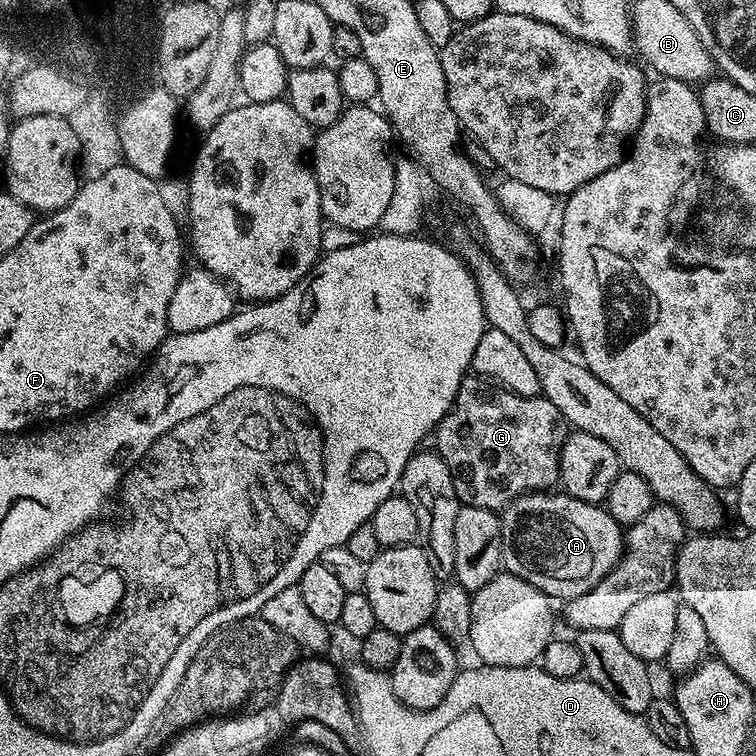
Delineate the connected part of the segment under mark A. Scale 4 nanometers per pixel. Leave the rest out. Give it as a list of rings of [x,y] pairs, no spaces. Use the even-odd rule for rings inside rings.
[[[545,490],[543,492],[525,492],[516,500],[509,500],[508,505],[499,513],[502,526],[503,571],[511,576],[530,582],[548,597],[560,602],[567,602],[578,594],[586,594],[620,561],[624,550],[624,532],[622,526],[608,512],[607,507],[590,502],[582,502],[569,496],[563,490]]]

